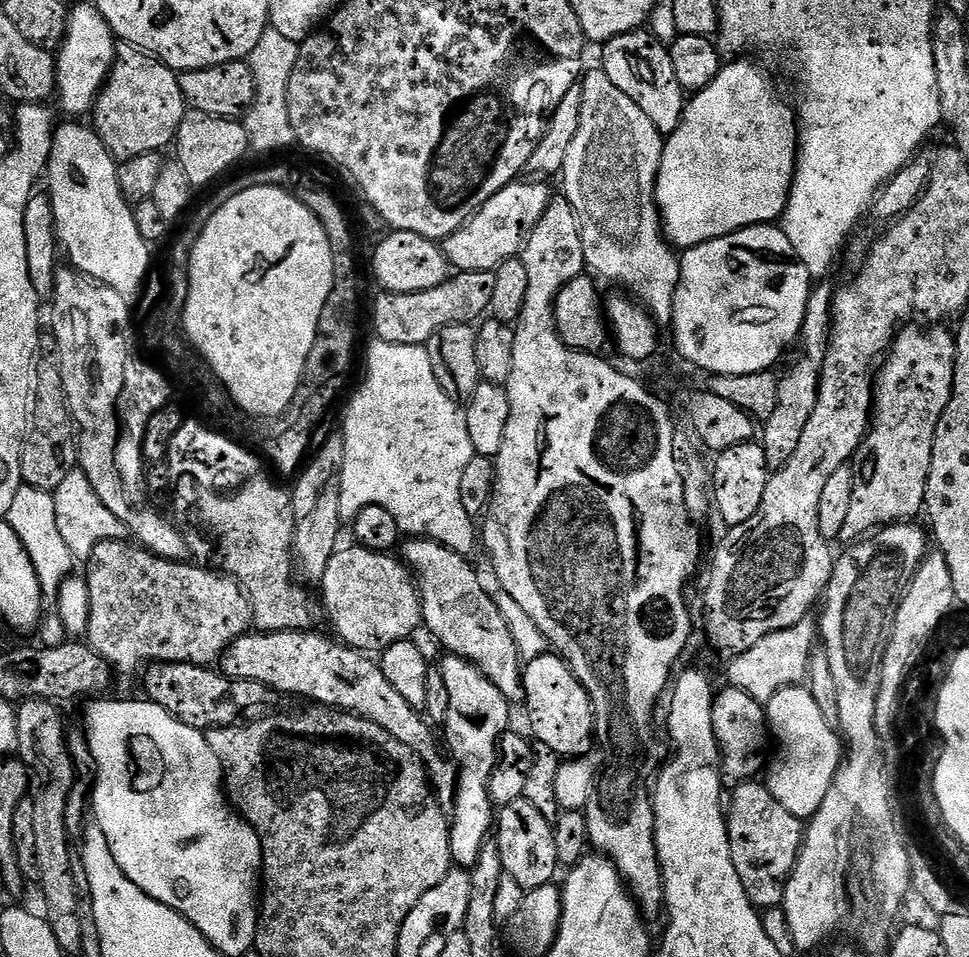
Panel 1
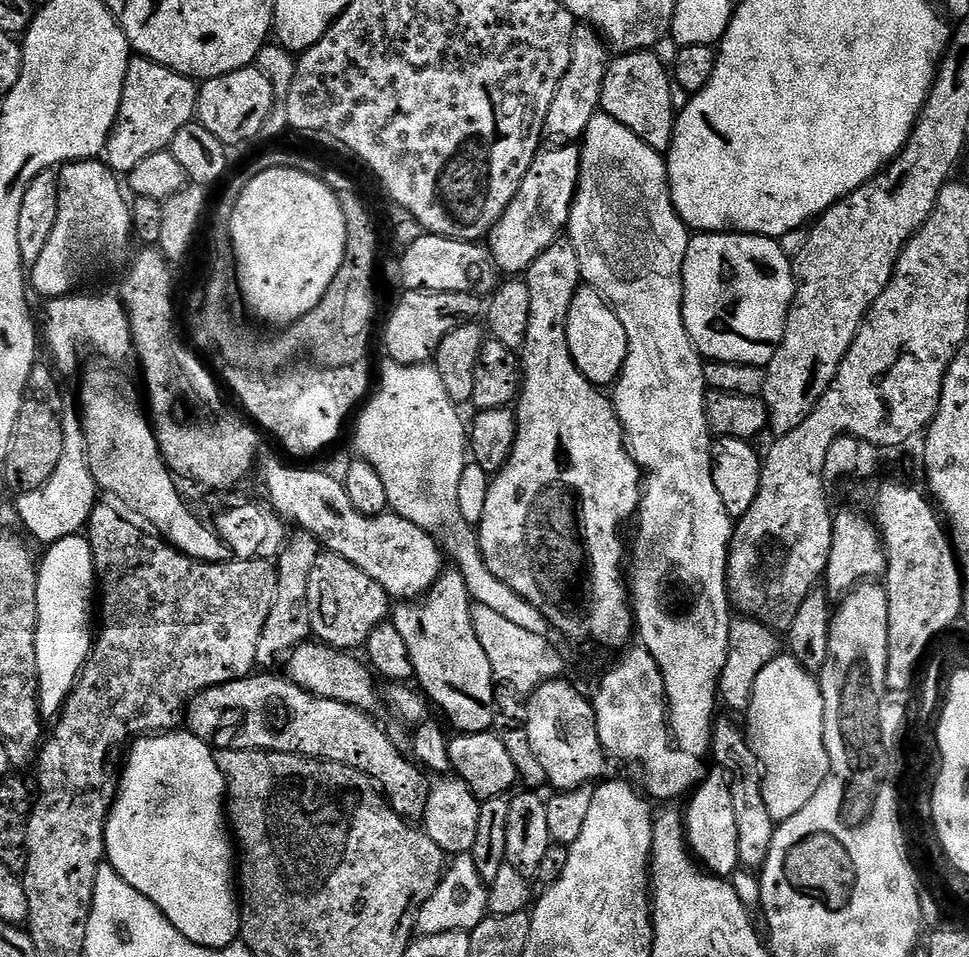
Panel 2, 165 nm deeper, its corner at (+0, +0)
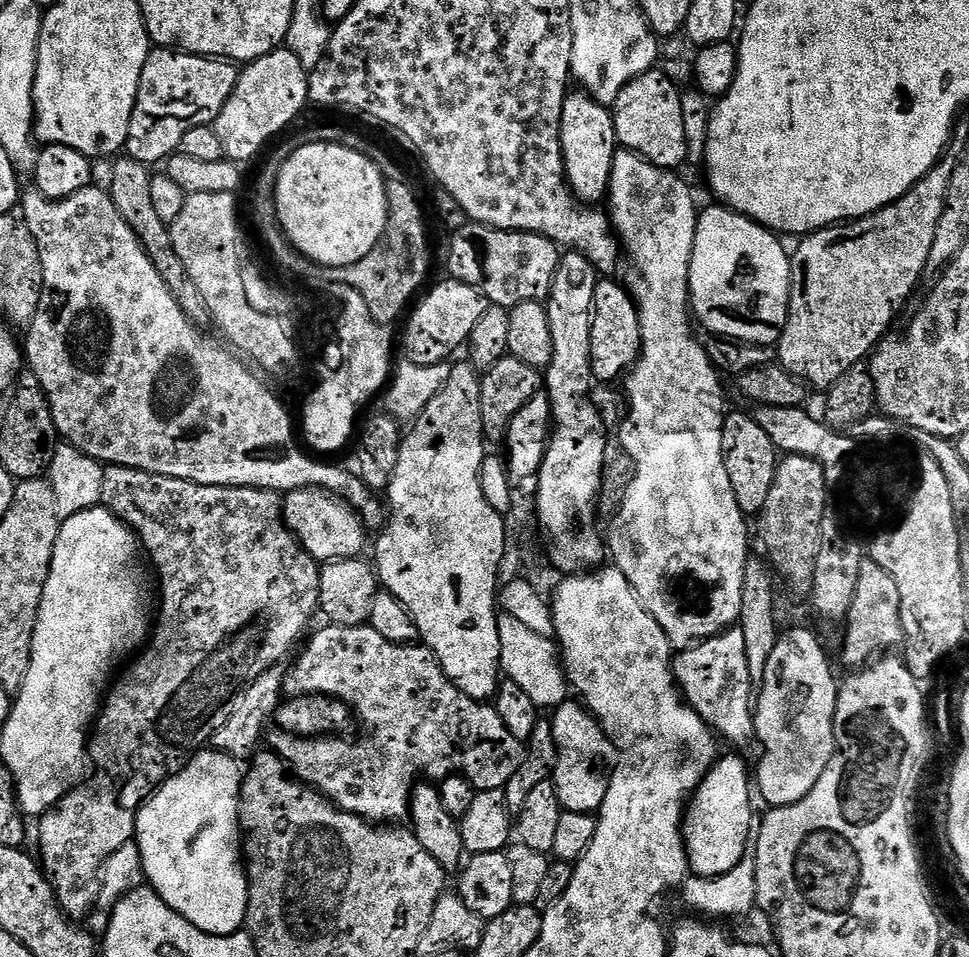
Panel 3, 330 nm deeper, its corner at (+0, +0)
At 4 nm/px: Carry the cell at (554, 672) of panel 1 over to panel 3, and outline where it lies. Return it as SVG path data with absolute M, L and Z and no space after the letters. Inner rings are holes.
M565 702L551 713L552 737L556 743L554 785L556 799L565 812L599 813L610 786L610 761L614 756L612 744L600 729L595 716L583 703Z

